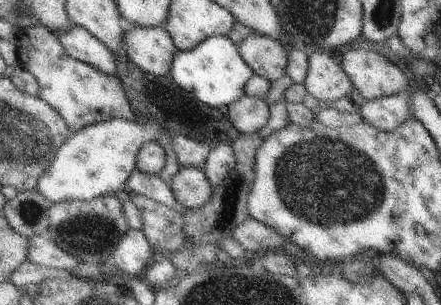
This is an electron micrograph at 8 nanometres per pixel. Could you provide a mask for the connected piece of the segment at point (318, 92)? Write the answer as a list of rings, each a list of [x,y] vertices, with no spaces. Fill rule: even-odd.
[[[328,51],[313,52],[309,56],[304,84],[314,98],[332,104],[354,88],[338,56]]]

